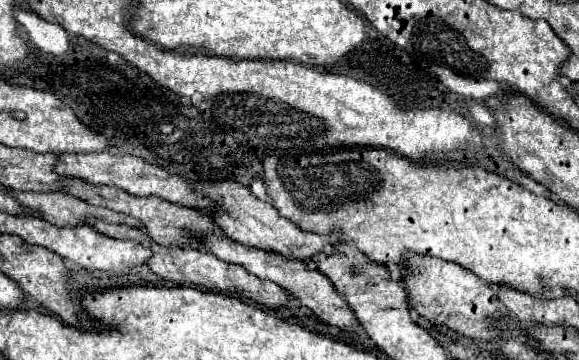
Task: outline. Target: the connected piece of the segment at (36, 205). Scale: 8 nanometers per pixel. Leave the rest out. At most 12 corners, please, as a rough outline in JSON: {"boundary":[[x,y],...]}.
{"boundary":[[16,192],[60,228],[86,226],[88,218],[142,228],[140,220],[92,206],[70,194]]}

